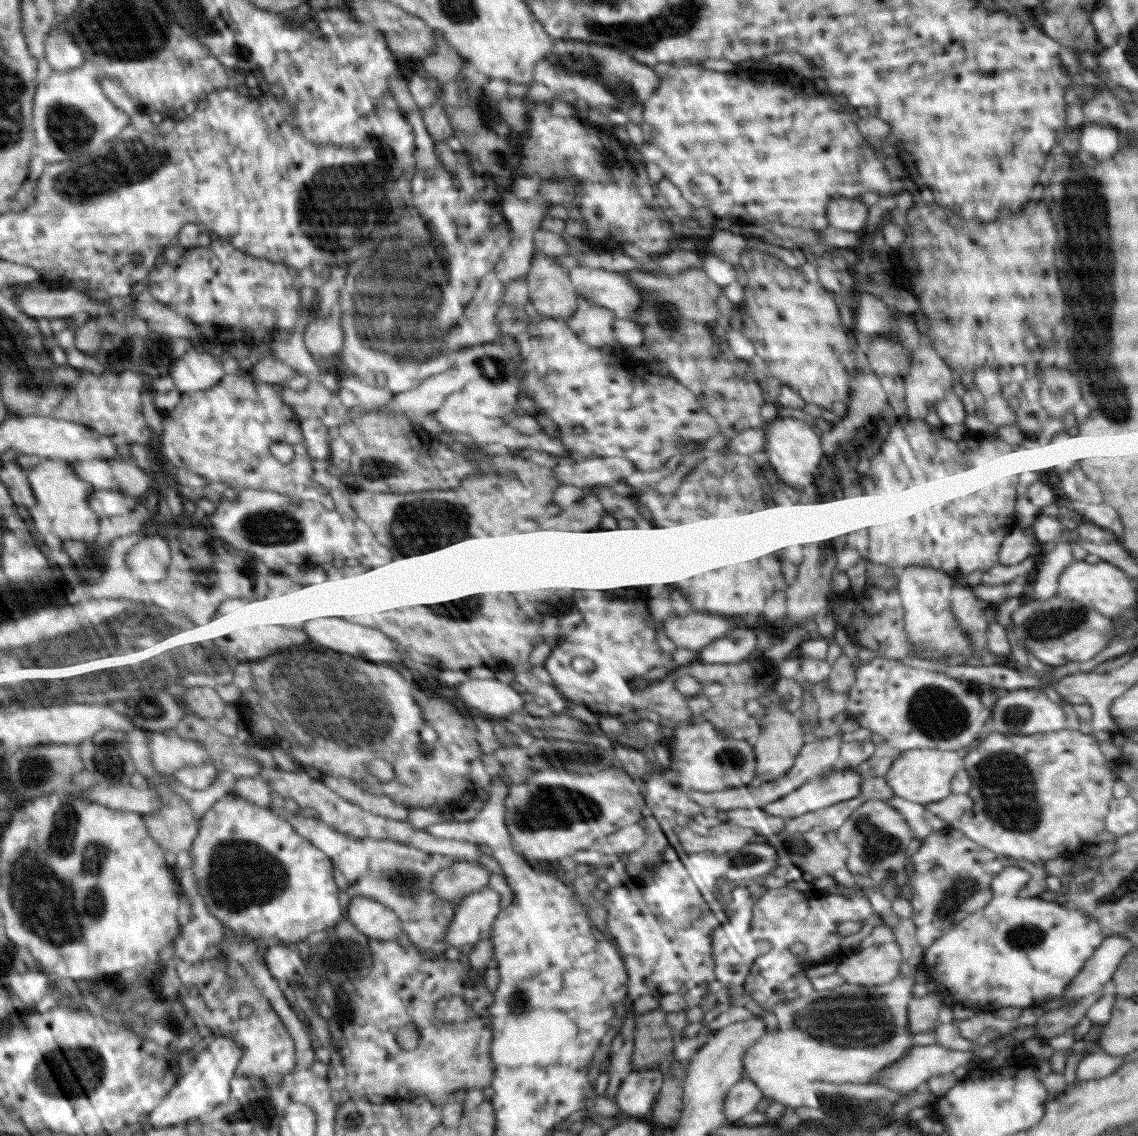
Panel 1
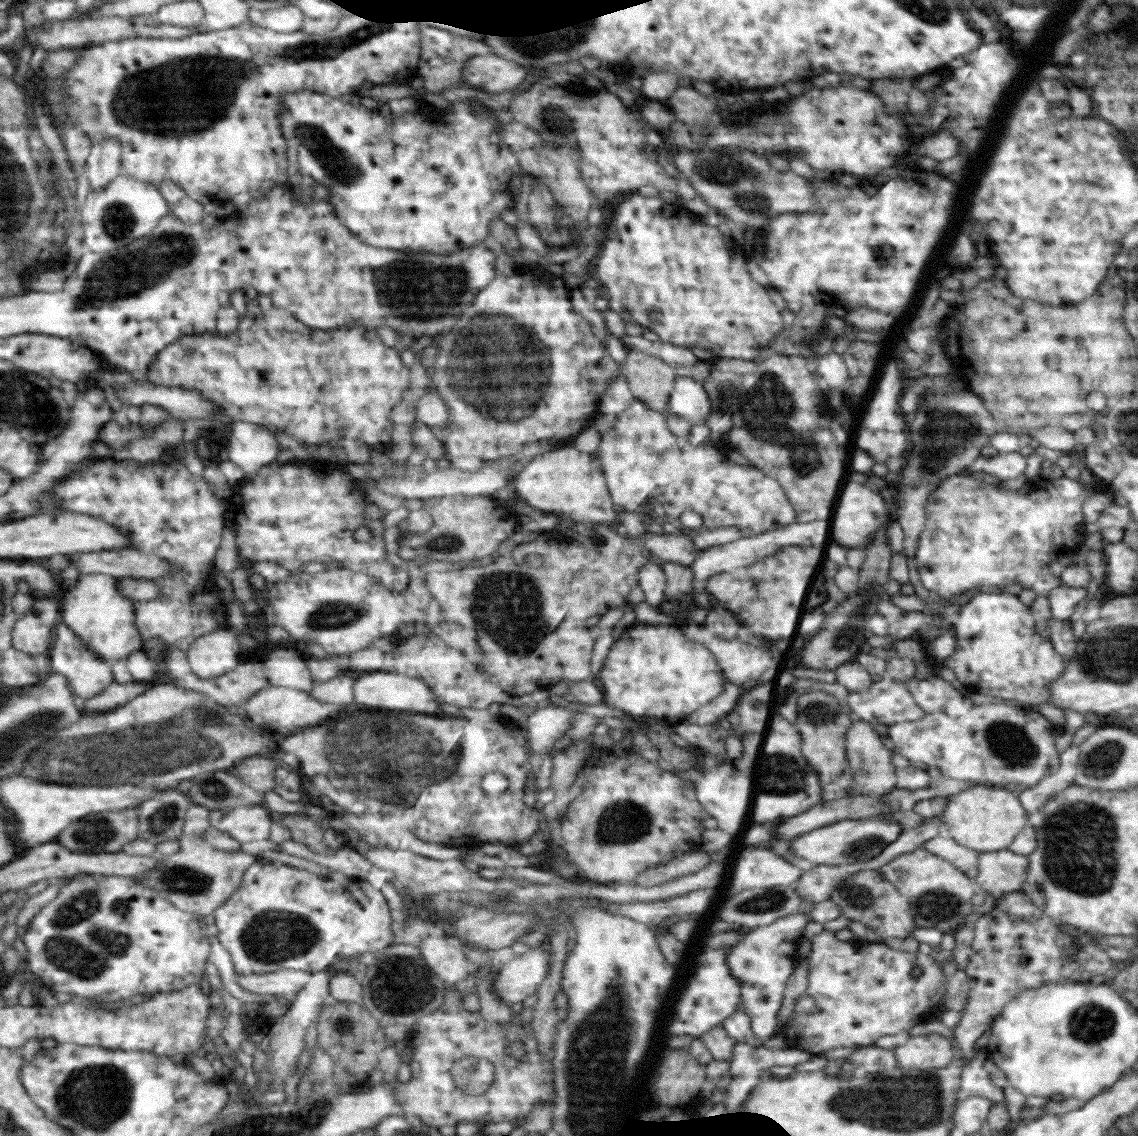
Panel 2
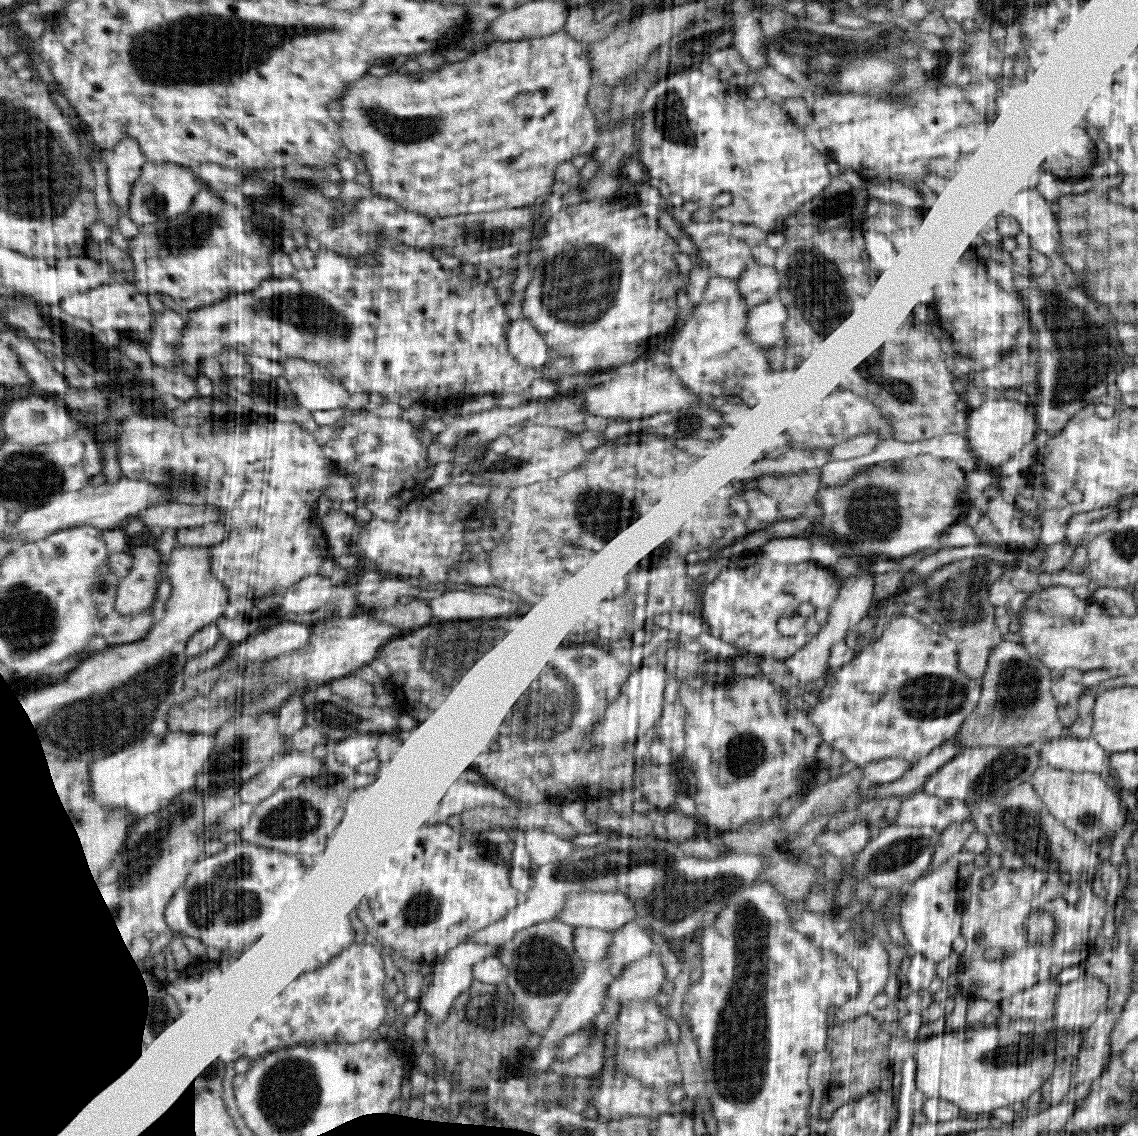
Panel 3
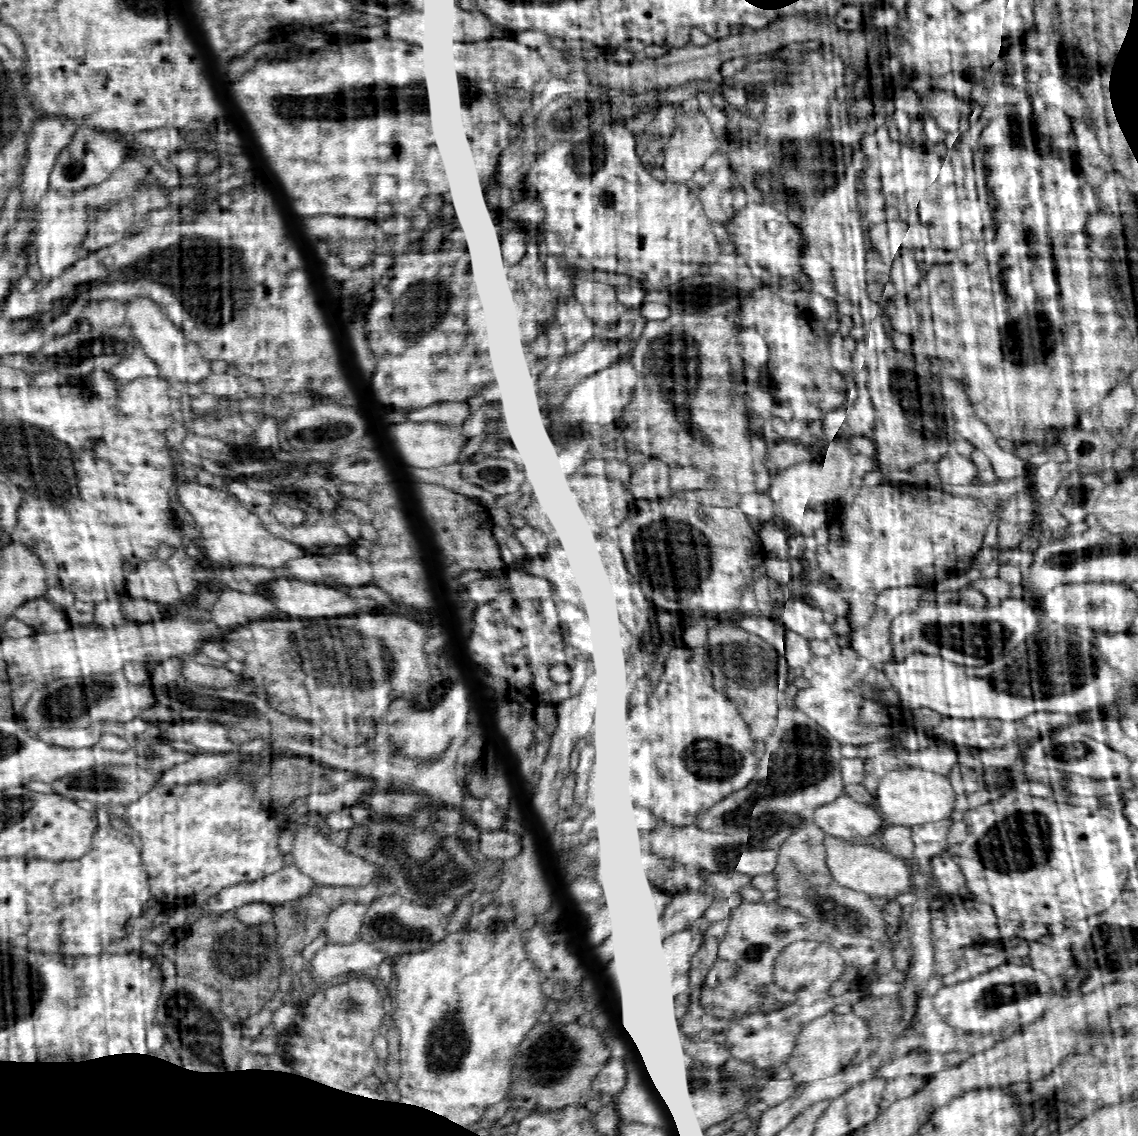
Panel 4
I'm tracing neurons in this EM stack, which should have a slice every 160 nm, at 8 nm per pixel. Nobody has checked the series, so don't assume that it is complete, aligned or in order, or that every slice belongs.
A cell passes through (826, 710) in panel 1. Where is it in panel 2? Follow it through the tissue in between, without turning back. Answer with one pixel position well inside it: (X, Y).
(886, 702)

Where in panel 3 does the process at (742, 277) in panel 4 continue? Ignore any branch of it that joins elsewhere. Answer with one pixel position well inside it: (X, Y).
(898, 193)

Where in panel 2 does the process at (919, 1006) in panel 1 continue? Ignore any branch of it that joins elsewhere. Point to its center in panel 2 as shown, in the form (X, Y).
(972, 1114)

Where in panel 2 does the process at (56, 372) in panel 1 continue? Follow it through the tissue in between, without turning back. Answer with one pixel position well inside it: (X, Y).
(25, 400)

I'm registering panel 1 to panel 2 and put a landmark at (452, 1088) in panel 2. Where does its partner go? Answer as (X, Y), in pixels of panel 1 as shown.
(391, 1058)

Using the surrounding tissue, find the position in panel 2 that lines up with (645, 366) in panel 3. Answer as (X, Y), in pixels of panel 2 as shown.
(560, 469)

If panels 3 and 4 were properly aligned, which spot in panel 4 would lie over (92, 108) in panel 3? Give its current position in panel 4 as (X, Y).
(49, 50)

